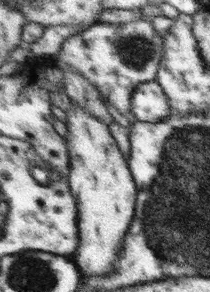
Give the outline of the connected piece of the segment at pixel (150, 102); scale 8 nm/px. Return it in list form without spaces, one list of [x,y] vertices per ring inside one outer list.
[[[158,80],[144,83],[137,86],[133,111],[142,121],[158,123],[173,112],[171,97]]]

